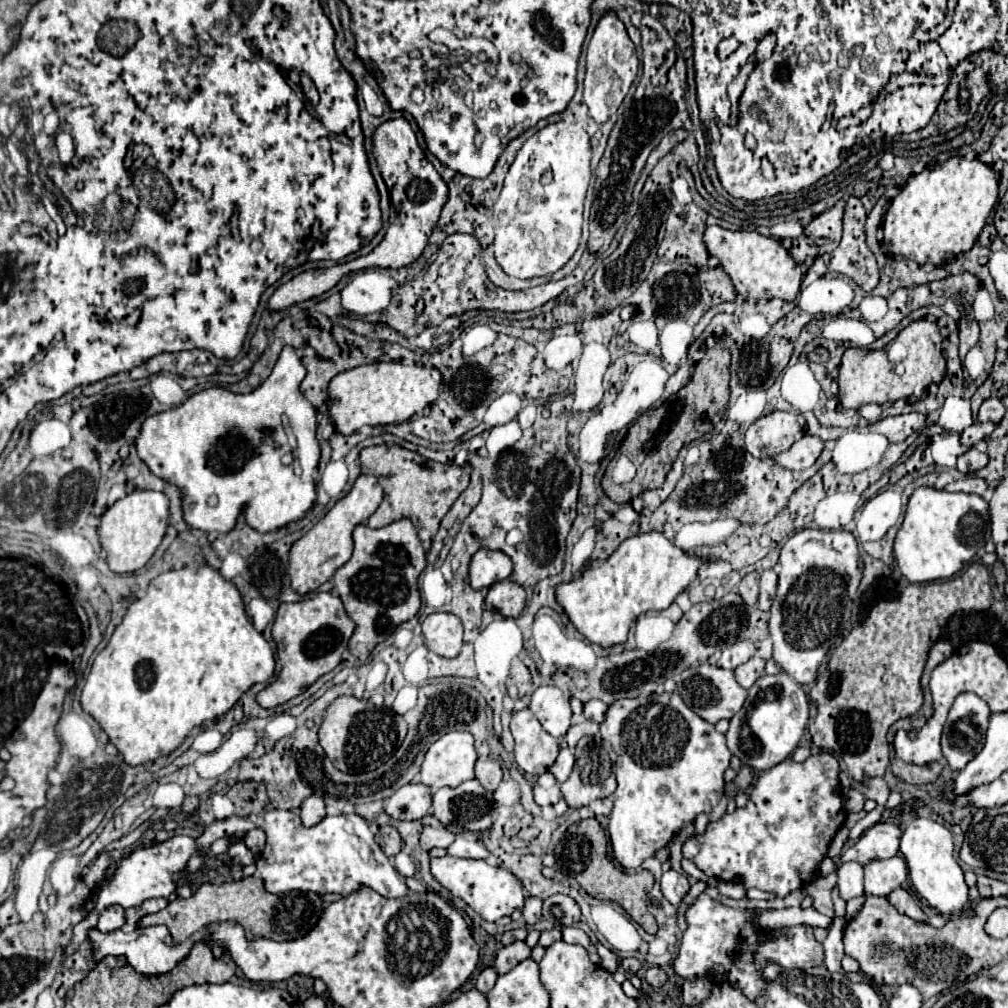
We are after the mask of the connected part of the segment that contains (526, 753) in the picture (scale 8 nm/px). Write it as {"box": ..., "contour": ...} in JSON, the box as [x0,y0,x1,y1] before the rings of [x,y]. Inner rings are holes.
{"box":[511,708,559,774],"contour":[[[529,708],[511,718],[511,734],[515,738],[515,760],[527,774],[545,774],[557,758],[559,742],[547,734]]]}

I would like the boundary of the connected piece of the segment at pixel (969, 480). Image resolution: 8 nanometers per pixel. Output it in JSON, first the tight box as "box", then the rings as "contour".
{"box":[945,476,987,496],"contour":[[[963,476],[951,484],[945,486],[947,492],[973,492],[973,494],[979,494],[983,496],[983,492],[987,490],[987,482],[983,478],[977,478],[977,476]]]}

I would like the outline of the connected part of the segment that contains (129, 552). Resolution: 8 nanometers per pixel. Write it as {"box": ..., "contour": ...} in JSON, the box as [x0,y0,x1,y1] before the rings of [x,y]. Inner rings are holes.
{"box":[97,490,169,574],"contour":[[[133,490],[131,494],[109,506],[101,516],[101,524],[97,528],[109,568],[115,574],[129,574],[143,568],[161,544],[167,530],[167,520],[169,500],[163,492],[155,490]]]}

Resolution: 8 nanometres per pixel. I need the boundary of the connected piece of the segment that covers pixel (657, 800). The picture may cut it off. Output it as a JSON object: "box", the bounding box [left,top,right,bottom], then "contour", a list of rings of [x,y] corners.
{"box":[601,692,731,868],"contour":[[[663,692],[661,696],[657,696],[655,702],[647,702],[647,704],[639,704],[637,698],[635,698],[635,700],[623,698],[623,700],[613,702],[613,704],[609,706],[609,710],[607,710],[605,722],[601,724],[601,736],[603,736],[603,740],[607,740],[607,742],[613,746],[613,750],[615,750],[615,754],[617,754],[617,768],[615,768],[615,774],[617,774],[617,790],[615,790],[615,794],[613,794],[615,806],[613,806],[611,816],[609,816],[609,834],[611,834],[613,854],[615,854],[615,860],[617,860],[623,868],[639,868],[639,866],[643,864],[643,860],[655,856],[657,850],[665,848],[665,846],[671,842],[671,838],[675,836],[677,830],[681,830],[681,828],[687,826],[687,824],[693,824],[699,814],[711,812],[711,808],[719,804],[719,800],[723,798],[723,792],[725,792],[723,772],[725,772],[727,766],[729,766],[731,752],[729,752],[729,748],[727,748],[727,744],[725,744],[725,736],[719,734],[713,724],[701,720],[701,718],[681,700],[681,696],[679,696],[677,692]]]}

